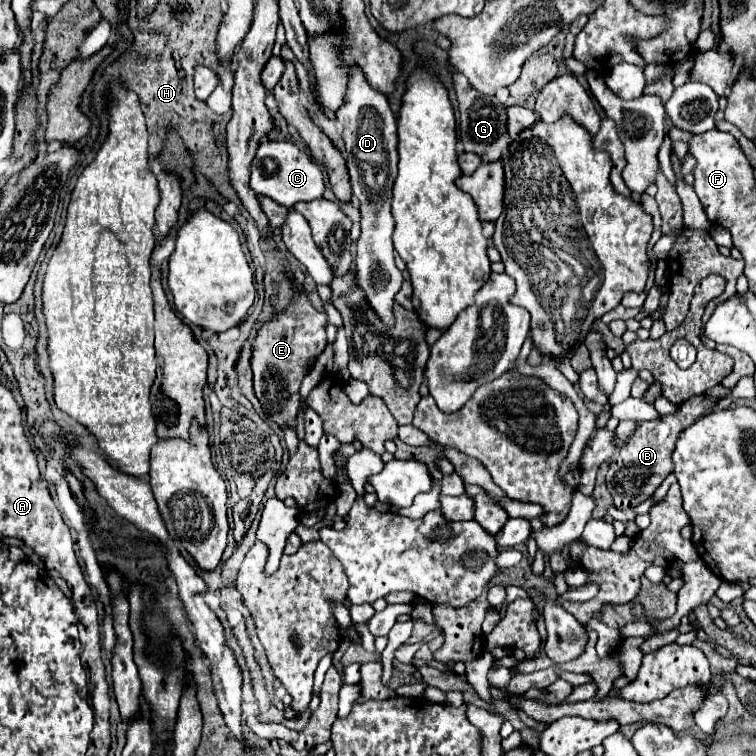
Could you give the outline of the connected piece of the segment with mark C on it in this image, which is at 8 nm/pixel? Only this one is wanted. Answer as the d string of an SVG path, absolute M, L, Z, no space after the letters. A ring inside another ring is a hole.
M262 140L262 144L258 146L254 164L250 166L250 188L256 194L268 196L272 200L276 200L278 204L292 208L296 202L310 202L322 196L324 192L324 180L322 180L322 172L320 168L296 146L290 142L272 142L272 140ZM270 156L276 162L276 170L272 174L264 174L262 172L262 160Z

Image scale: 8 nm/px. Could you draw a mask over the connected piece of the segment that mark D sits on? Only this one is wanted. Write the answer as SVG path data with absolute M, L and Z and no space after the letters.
M356 68L348 82L346 104L336 112L338 122L344 132L342 138L346 142L346 166L350 174L350 184L354 194L360 200L360 238L356 242L356 284L366 292L366 302L374 308L376 316L388 328L394 328L394 294L402 286L402 272L394 264L394 246L392 232L394 220L390 214L392 204L392 184L398 176L398 134L394 128L394 114L390 110L388 98L366 82L364 74Z

